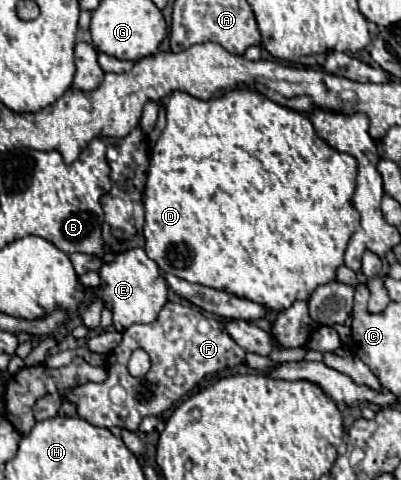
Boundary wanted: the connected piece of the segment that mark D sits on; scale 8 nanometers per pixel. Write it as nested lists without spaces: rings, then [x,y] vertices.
[[[248,87],[232,89],[224,93],[222,97],[214,97],[208,101],[192,97],[190,93],[184,93],[184,91],[174,91],[166,105],[166,119],[168,119],[166,129],[158,137],[150,155],[148,181],[144,189],[144,211],[146,211],[146,221],[144,221],[146,247],[144,249],[148,257],[158,263],[162,273],[172,273],[190,283],[202,283],[206,287],[228,291],[232,295],[262,303],[270,311],[284,311],[298,299],[308,301],[310,293],[314,293],[318,285],[330,283],[334,279],[336,269],[344,263],[344,251],[346,251],[348,239],[360,225],[360,215],[352,207],[352,195],[356,191],[356,175],[358,175],[358,163],[352,155],[340,153],[332,149],[324,139],[320,139],[306,113],[294,111],[290,107],[282,107],[270,101],[266,95]]]

